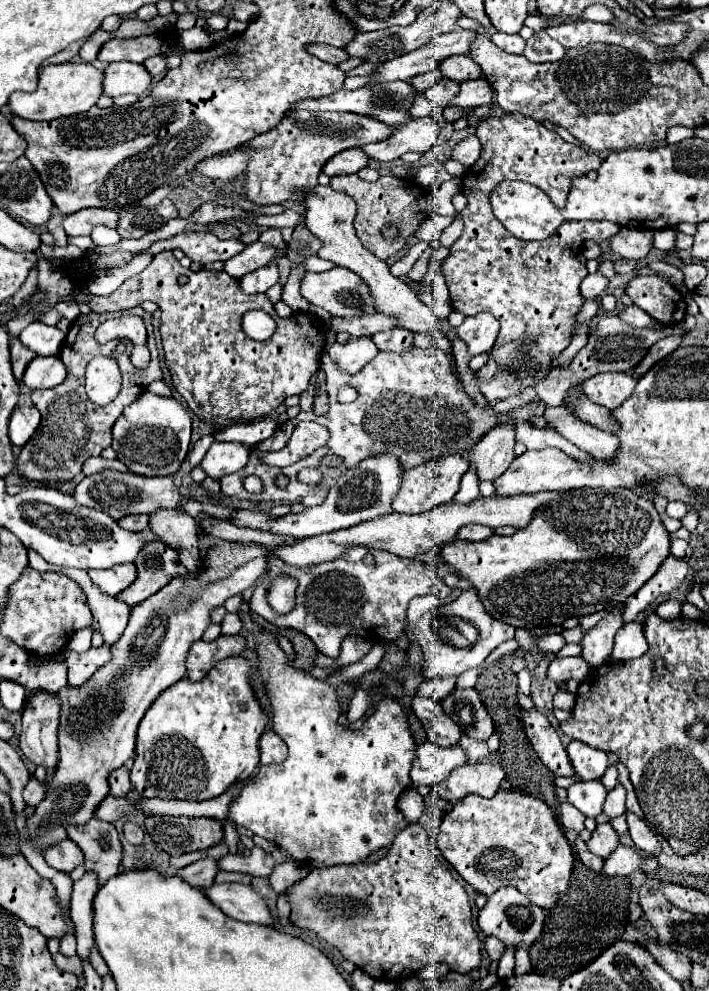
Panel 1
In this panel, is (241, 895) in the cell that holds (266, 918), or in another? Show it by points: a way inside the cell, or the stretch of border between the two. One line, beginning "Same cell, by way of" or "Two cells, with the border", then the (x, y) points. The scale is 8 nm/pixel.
Same cell, by way of (249, 910)

